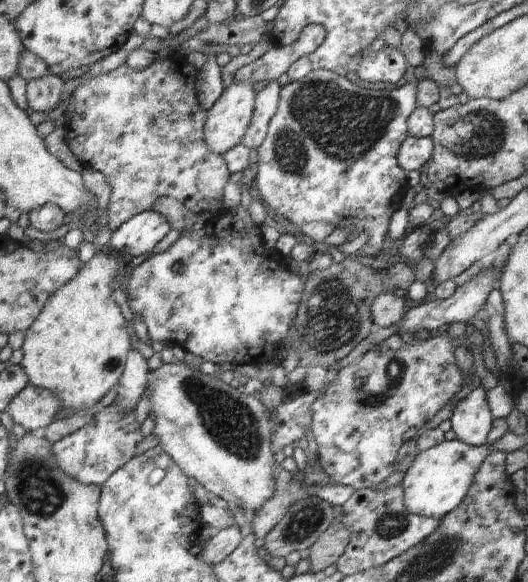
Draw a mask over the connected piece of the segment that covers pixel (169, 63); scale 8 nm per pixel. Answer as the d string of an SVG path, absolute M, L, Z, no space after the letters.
M177 54L169 59L165 59L159 62L152 62L150 66L136 71L127 64L121 64L118 68L99 74L96 76L88 75L87 73L81 75L77 87L74 89L71 95L69 95L68 106L63 113L63 127L65 129L65 141L70 148L70 151L81 163L82 167L93 168L101 173L105 174L105 177L111 185L112 195L109 197L109 203L107 203L106 219L109 233L115 231L118 227L121 227L126 221L129 221L132 217L139 215L140 213L151 210L154 203L163 196L175 196L175 199L181 200L193 213L198 216L208 213L213 214L213 203L215 201L221 201L223 199L223 189L227 187L229 183L229 177L231 173L229 171L226 159L209 149L209 146L204 140L204 129L206 126L208 113L206 109L201 106L198 98L198 73L199 70L193 65L187 62L187 58L178 56Z

